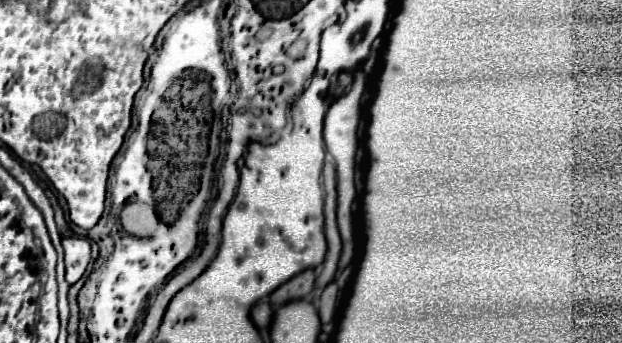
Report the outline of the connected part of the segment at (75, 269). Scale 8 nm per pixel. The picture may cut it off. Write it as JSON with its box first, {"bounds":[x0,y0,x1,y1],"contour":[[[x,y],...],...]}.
{"bounds":[62,237,90,285],"contour":[[[84,237],[62,239],[64,261],[66,261],[66,281],[74,285],[86,271],[90,261],[90,243]]]}

